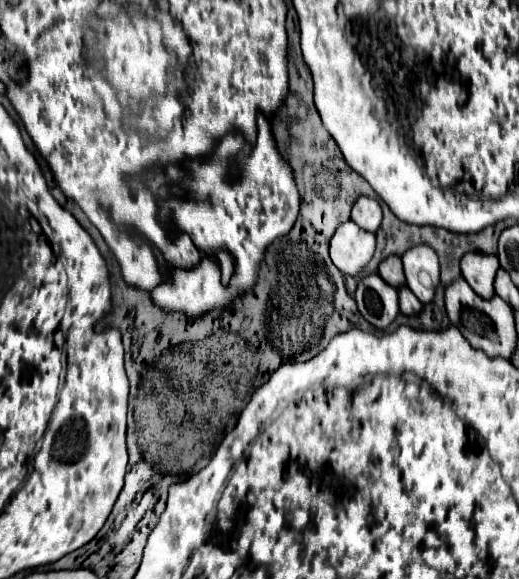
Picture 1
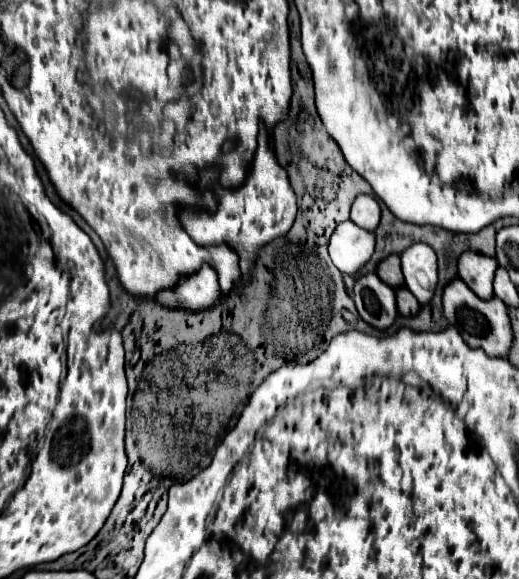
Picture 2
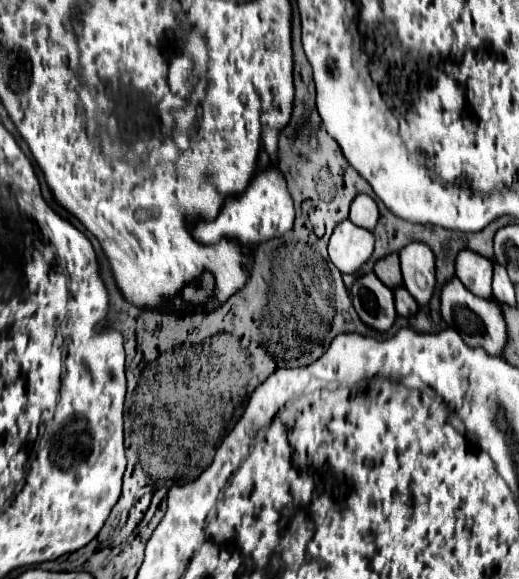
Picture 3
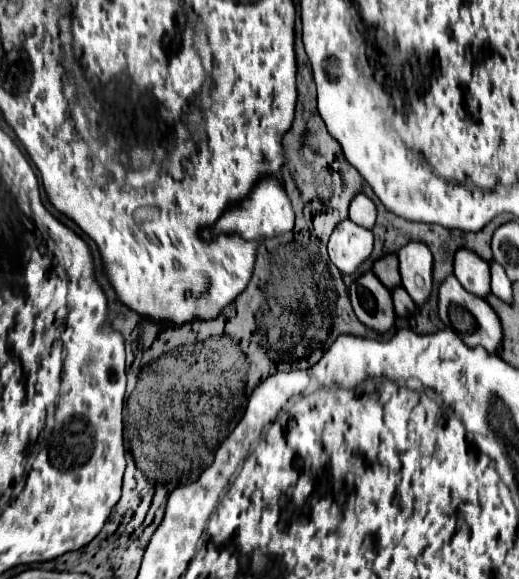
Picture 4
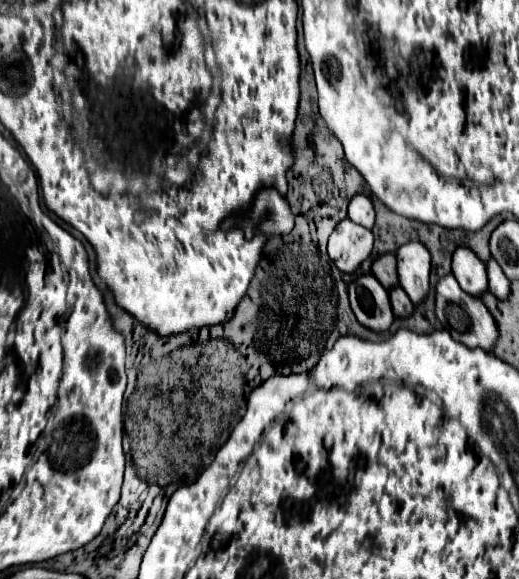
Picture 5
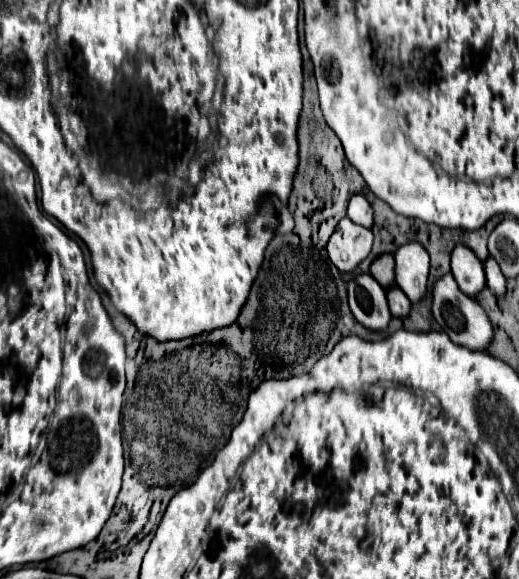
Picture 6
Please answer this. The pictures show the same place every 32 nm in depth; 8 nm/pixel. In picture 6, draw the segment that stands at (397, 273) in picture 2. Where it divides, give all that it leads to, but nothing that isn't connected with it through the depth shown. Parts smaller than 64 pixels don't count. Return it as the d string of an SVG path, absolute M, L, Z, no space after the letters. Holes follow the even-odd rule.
M382 254L378 256L372 266L370 266L370 274L376 278L376 282L388 290L396 284L396 272L394 272L394 256L392 254Z

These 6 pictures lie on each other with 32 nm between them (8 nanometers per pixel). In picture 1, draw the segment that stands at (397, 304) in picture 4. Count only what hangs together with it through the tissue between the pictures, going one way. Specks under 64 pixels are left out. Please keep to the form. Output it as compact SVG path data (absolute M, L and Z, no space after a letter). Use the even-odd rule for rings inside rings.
M400 288L398 290L400 294L400 312L406 314L406 316L418 316L424 308L424 304L414 296L414 292L410 292L410 288Z

